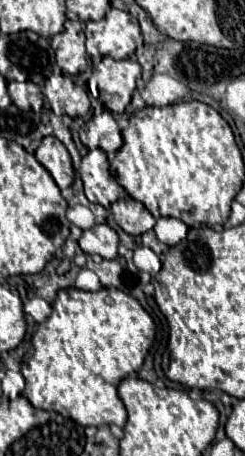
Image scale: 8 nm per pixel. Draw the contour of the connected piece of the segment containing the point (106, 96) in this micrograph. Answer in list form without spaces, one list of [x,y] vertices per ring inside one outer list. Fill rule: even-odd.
[[[102,57],[102,61],[93,67],[88,92],[108,111],[122,113],[131,102],[136,79],[141,73],[141,66],[134,59],[116,61],[112,57]]]

